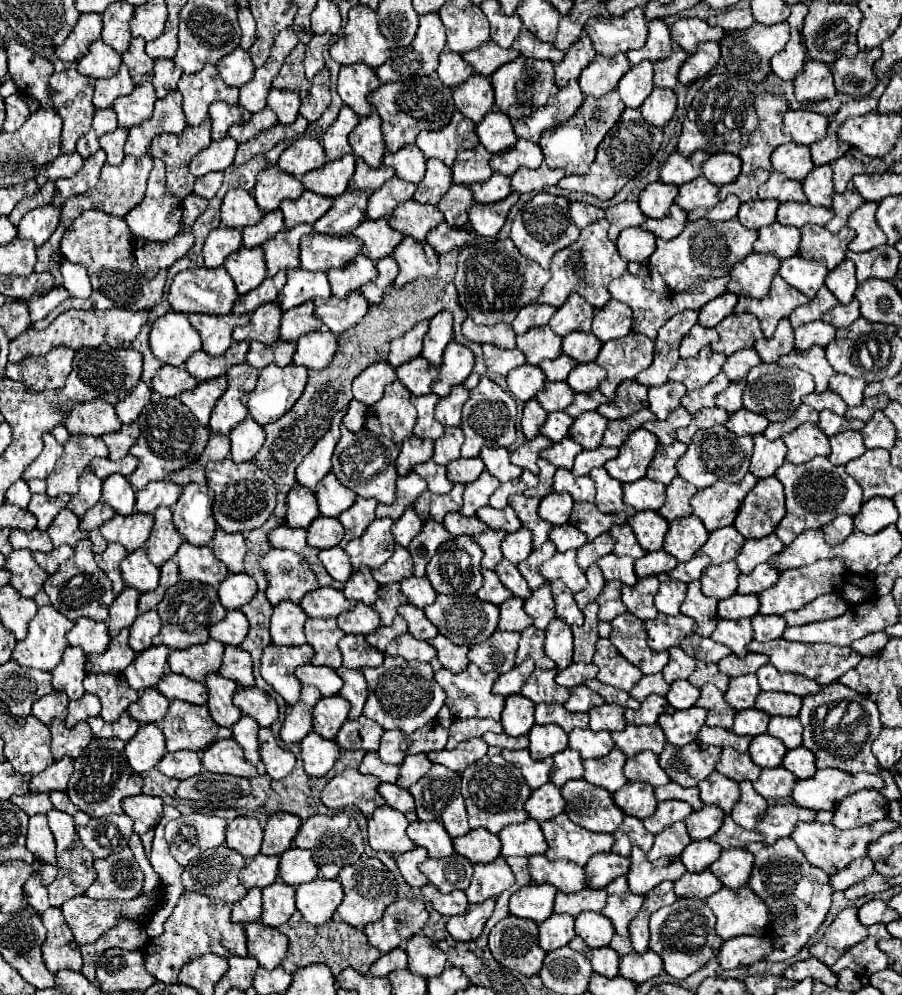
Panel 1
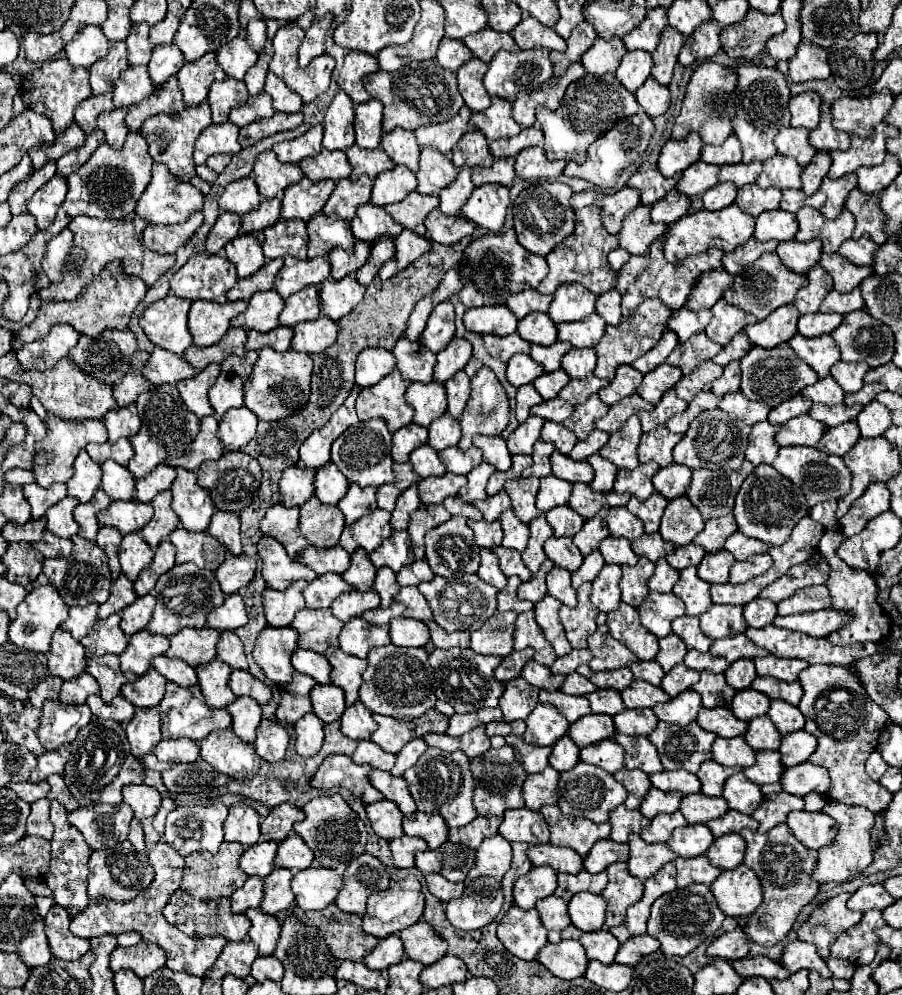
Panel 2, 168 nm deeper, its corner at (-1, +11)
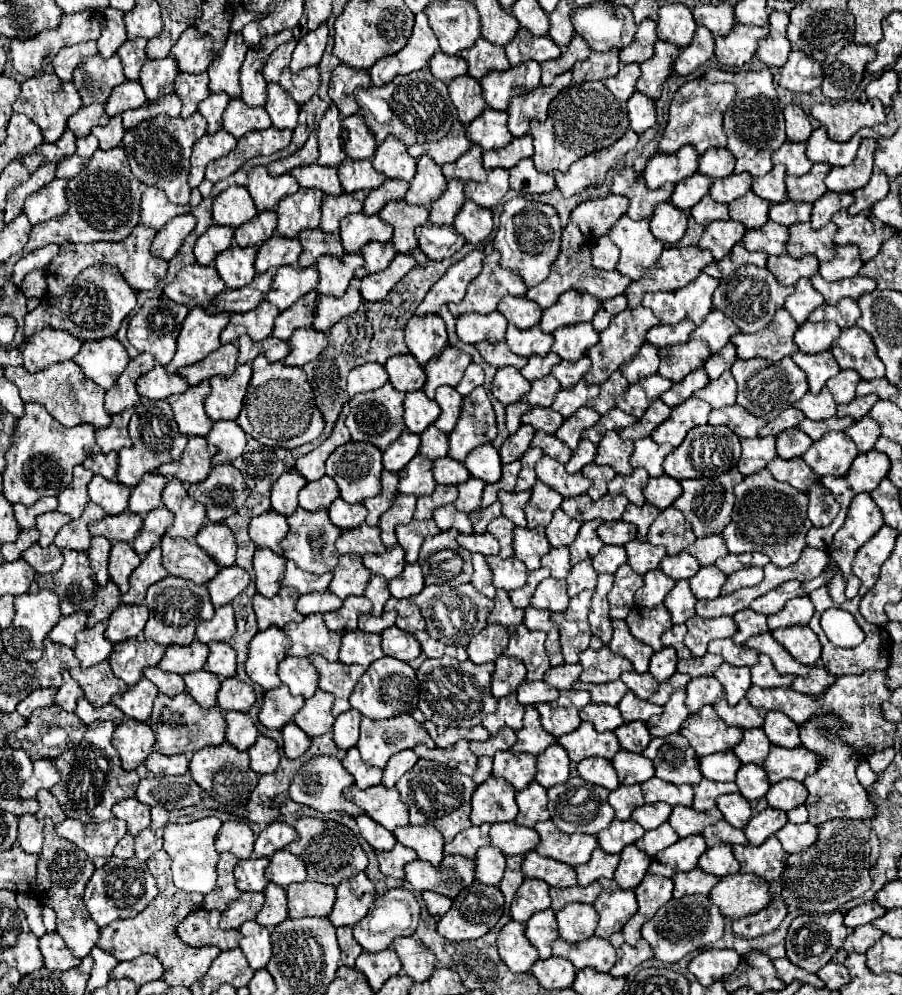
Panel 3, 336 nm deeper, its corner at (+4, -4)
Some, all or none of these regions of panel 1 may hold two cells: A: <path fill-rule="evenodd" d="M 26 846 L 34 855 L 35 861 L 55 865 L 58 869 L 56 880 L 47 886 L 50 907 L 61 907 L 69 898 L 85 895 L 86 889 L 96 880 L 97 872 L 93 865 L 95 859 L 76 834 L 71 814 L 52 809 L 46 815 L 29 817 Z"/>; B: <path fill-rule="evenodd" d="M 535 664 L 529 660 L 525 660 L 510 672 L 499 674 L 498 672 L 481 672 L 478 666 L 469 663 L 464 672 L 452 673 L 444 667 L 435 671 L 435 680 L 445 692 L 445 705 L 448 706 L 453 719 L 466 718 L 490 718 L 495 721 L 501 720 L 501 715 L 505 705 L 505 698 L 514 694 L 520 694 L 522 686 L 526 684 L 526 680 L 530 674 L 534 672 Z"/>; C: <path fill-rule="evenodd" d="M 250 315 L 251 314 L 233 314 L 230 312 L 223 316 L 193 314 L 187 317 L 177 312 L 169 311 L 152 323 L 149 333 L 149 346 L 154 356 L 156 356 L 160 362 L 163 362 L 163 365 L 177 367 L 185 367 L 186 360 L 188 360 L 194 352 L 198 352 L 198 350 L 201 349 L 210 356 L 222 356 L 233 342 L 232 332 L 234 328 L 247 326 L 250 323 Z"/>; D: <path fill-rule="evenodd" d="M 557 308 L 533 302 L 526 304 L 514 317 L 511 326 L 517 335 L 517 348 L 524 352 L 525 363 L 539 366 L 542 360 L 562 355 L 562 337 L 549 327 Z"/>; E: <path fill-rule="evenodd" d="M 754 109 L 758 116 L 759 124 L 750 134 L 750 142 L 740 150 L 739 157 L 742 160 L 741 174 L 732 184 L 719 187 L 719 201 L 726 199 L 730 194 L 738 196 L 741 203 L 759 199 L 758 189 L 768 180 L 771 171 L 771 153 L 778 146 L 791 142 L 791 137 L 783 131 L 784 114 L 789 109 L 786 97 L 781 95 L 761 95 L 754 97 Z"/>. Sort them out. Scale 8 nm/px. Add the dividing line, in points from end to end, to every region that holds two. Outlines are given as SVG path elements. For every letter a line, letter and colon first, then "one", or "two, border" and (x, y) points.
A: two, border (46, 815), (48, 827), (54, 841), (56, 865)
B: two, border (498, 675), (491, 689), (504, 699)
C: two, border (188, 317), (191, 325), (199, 335), (202, 348)
D: two, border (548, 325), (531, 327), (523, 334), (517, 335)
E: two, border (769, 171), (756, 168), (747, 173), (741, 173)

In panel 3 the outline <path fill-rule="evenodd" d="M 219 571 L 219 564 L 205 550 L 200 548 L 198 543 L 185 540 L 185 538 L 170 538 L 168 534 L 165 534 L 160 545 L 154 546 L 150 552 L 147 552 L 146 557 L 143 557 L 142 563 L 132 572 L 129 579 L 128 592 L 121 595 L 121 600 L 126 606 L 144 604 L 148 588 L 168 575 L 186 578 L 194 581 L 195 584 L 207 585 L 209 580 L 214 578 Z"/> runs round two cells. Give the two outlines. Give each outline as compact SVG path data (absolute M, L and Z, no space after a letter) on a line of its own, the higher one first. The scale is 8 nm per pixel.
M165 534L160 548L162 564L169 575L207 585L220 571L219 564L198 543L185 538L175 539Z
M160 545L154 546L150 552L146 553L142 563L130 575L128 592L121 595L122 603L126 606L144 604L148 588L168 575L169 573L162 564Z

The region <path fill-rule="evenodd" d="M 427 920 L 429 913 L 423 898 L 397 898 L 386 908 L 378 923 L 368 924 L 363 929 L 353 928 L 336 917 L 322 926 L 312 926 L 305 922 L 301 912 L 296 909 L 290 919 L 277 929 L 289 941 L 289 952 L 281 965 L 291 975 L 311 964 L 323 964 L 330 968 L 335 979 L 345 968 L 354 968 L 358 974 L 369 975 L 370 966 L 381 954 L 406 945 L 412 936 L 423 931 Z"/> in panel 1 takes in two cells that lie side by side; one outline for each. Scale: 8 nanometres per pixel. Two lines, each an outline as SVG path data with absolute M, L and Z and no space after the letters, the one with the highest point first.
M397 898L384 912L378 923L363 928L368 943L381 954L403 947L415 934L423 931L429 913L423 898Z
M296 909L290 919L278 926L277 930L286 935L289 941L289 952L281 965L291 975L311 964L323 964L330 968L335 979L345 968L354 968L358 974L369 975L370 966L381 955L380 951L368 943L363 929L353 928L336 917L322 926L312 926L305 922L301 912Z

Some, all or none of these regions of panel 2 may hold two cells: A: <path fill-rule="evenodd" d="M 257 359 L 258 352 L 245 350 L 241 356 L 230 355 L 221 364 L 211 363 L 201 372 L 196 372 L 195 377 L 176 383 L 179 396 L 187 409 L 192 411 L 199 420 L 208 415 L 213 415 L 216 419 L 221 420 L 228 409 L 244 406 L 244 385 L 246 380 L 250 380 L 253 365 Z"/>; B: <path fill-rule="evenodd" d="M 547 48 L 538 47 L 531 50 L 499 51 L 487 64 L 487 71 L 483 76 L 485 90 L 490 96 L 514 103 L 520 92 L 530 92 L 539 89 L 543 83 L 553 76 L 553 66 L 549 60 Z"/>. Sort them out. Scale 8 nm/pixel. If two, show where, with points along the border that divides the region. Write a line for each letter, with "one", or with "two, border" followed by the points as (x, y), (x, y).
A: two, border (220, 364), (216, 379), (207, 392), (209, 404), (214, 410), (214, 415)
B: one

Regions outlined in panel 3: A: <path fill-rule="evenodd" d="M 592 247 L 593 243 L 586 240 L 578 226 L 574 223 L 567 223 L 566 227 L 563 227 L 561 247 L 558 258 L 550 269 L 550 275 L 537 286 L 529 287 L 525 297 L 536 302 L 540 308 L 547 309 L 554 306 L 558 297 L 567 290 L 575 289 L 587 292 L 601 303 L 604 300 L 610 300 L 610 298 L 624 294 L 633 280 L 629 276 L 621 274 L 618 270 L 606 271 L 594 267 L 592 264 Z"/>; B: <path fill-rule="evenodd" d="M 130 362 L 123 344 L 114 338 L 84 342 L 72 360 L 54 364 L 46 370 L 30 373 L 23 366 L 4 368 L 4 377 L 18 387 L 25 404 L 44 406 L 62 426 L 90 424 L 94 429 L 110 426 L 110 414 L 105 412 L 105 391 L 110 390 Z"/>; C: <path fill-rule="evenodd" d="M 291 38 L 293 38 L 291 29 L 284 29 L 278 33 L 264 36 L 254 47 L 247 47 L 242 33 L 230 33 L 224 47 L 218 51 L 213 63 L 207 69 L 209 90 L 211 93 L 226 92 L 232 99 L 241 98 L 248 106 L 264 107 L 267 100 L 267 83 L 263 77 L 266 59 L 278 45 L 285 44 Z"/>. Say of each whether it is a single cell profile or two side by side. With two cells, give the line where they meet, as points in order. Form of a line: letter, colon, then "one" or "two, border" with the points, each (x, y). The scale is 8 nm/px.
A: one
B: two, border (72, 359), (80, 370), (104, 391)
C: two, border (249, 47), (239, 72), (241, 97)

